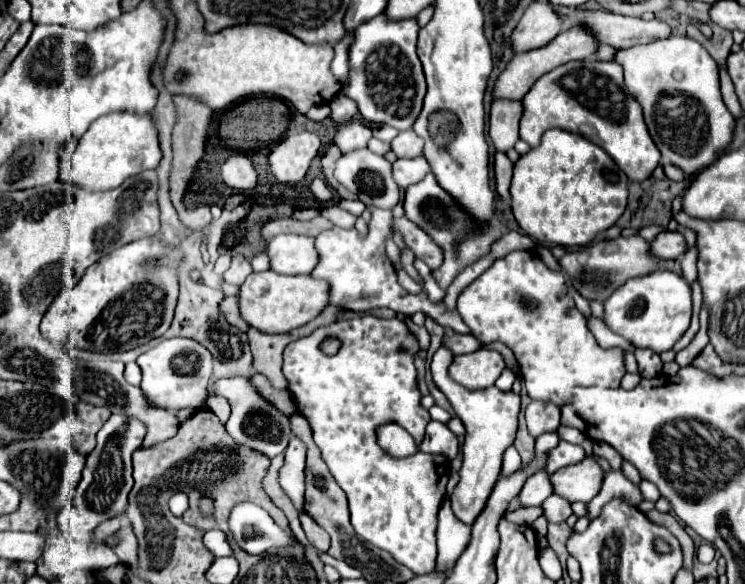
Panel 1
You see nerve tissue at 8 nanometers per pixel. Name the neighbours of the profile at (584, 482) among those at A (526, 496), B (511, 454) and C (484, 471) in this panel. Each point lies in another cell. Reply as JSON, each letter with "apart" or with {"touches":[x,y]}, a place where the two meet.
{"A":{"touches":[551,483]},"B":"apart","C":"apart"}

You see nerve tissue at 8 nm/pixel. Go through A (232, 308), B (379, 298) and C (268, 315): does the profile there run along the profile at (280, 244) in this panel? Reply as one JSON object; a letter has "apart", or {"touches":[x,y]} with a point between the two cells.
{"A":"apart","B":{"touches":[317,254]},"C":{"touches":[289,274]}}

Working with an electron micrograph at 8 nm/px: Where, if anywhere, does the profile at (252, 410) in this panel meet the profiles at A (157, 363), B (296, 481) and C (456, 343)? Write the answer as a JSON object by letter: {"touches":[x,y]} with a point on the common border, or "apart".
{"A":{"touches":[208,386]},"B":{"touches":[288,443]},"C":"apart"}

